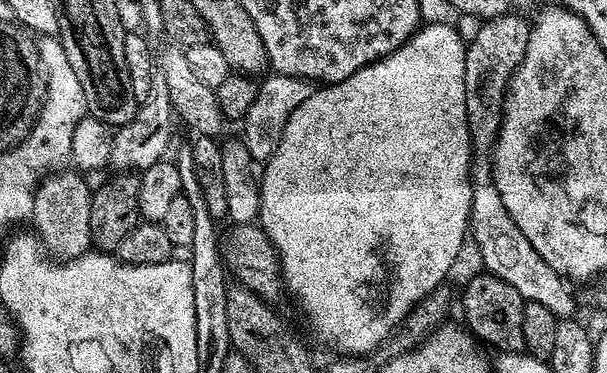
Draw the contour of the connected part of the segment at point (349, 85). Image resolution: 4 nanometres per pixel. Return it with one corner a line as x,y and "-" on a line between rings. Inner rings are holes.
422,24
417,32
410,37
407,43
403,43
391,55
387,55
381,61
371,63
367,67
363,67
359,71
355,71
355,75
351,75
342,81
334,81
326,84
324,87
314,88
311,99
307,99
307,103
299,103
299,107
295,107
295,111
291,115
291,119
287,119
287,127
283,131
283,135
279,139
279,147
275,147
275,151
269,156
268,161
264,162
264,173
261,181
261,211
259,216
259,224
265,230
265,234
271,239
271,243
275,246
281,259
281,275
283,278
284,288
293,297
297,297
297,305
301,308
301,313
305,316
305,321
309,324
309,329
313,332
313,337
321,345
326,345
332,352
337,355
348,355
351,357
359,357
362,355
372,354
374,351
382,348
385,342
393,335
393,330
404,321
405,316
411,312
417,303
430,293
435,291
442,284
441,281
453,269
453,264
457,261
457,256
461,253
461,244
467,241
467,230
469,227
469,212
471,211
471,195
473,194
473,182
469,180
469,163
473,155
473,146
469,144
469,128
467,127
467,119
465,118
465,88
463,87
463,63
465,62
466,42
461,41
461,37
449,25
428,25

